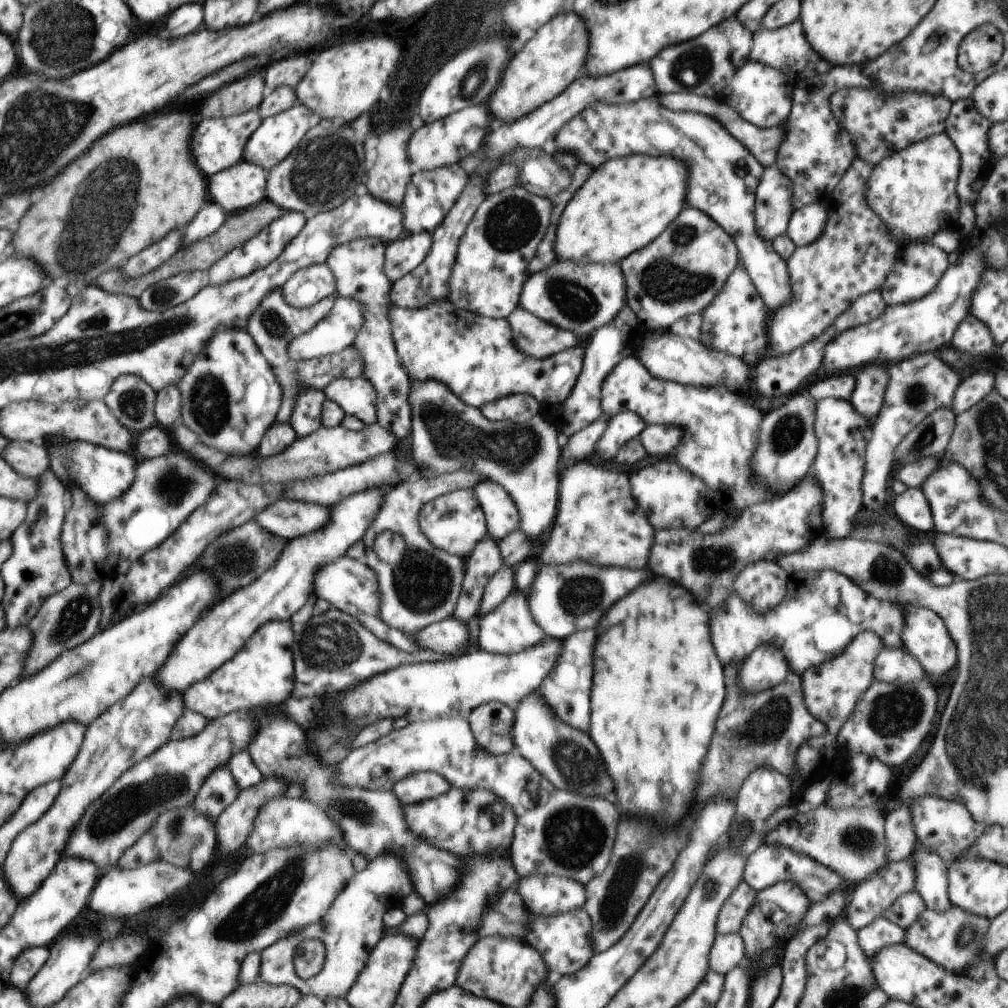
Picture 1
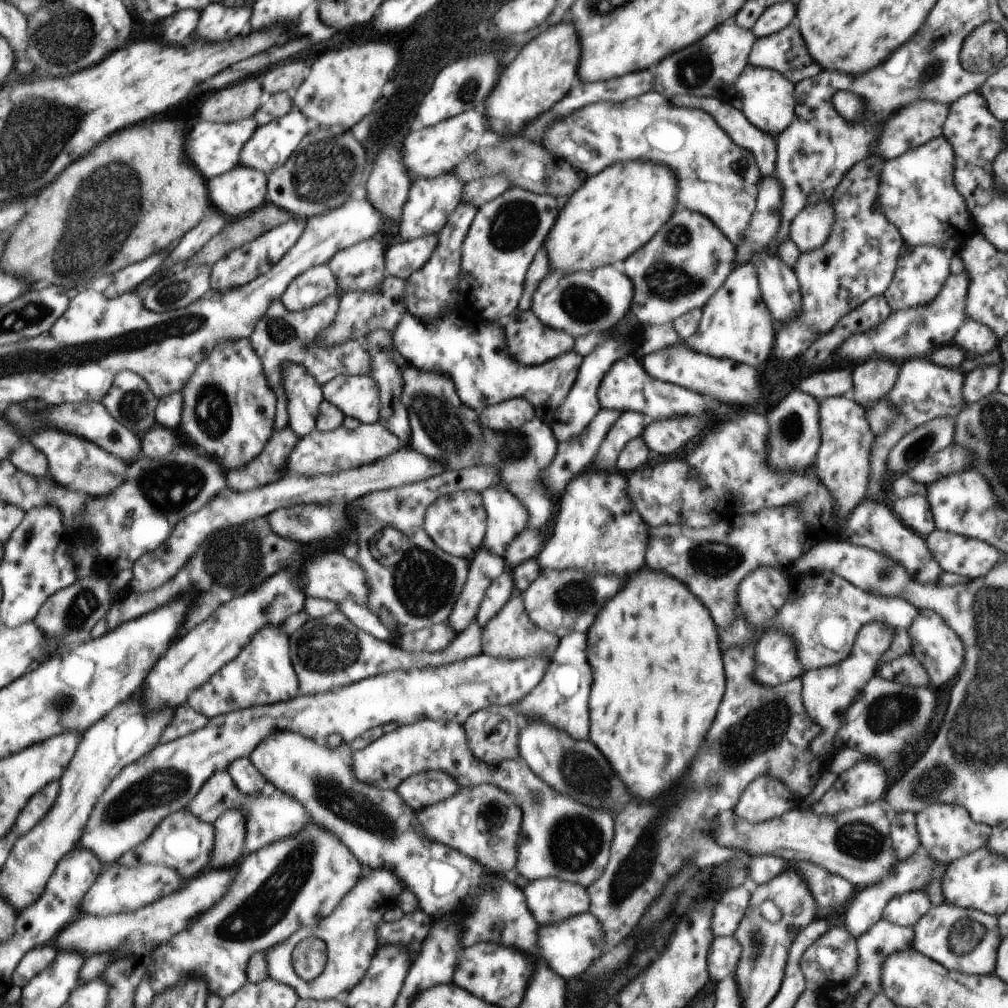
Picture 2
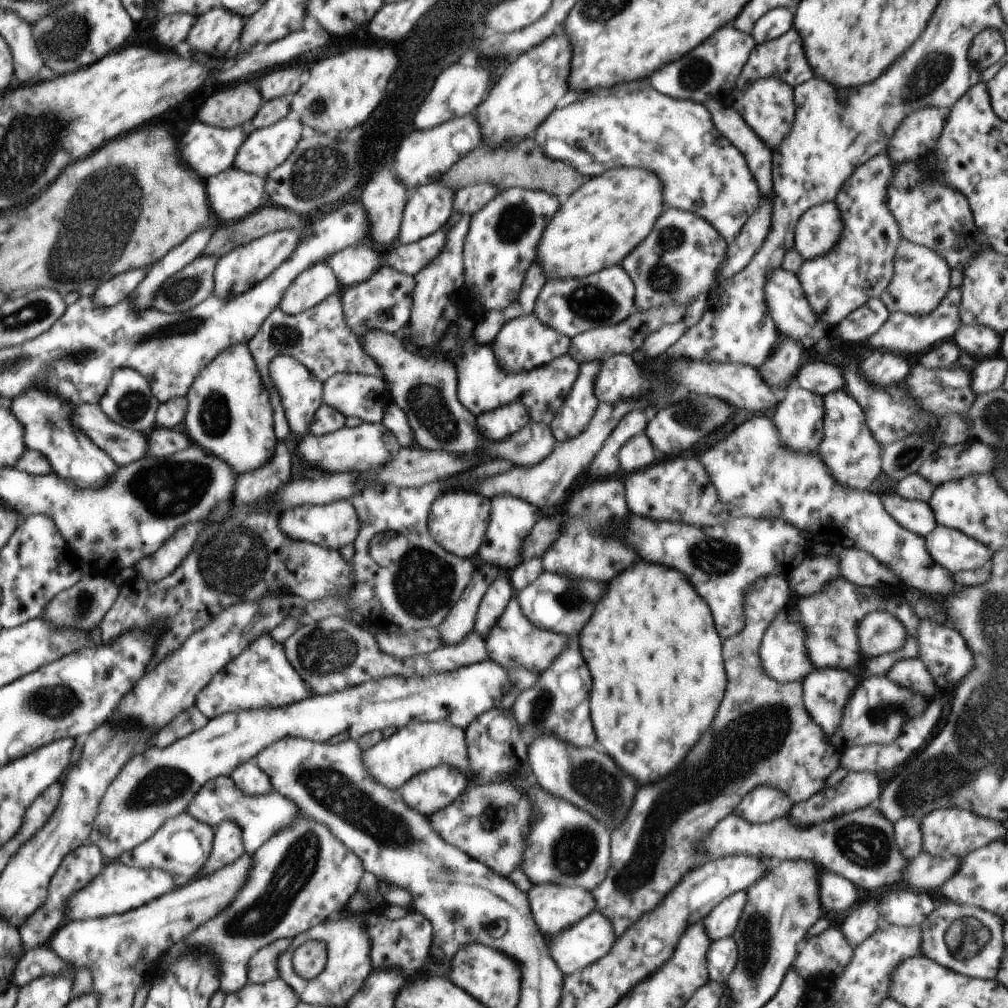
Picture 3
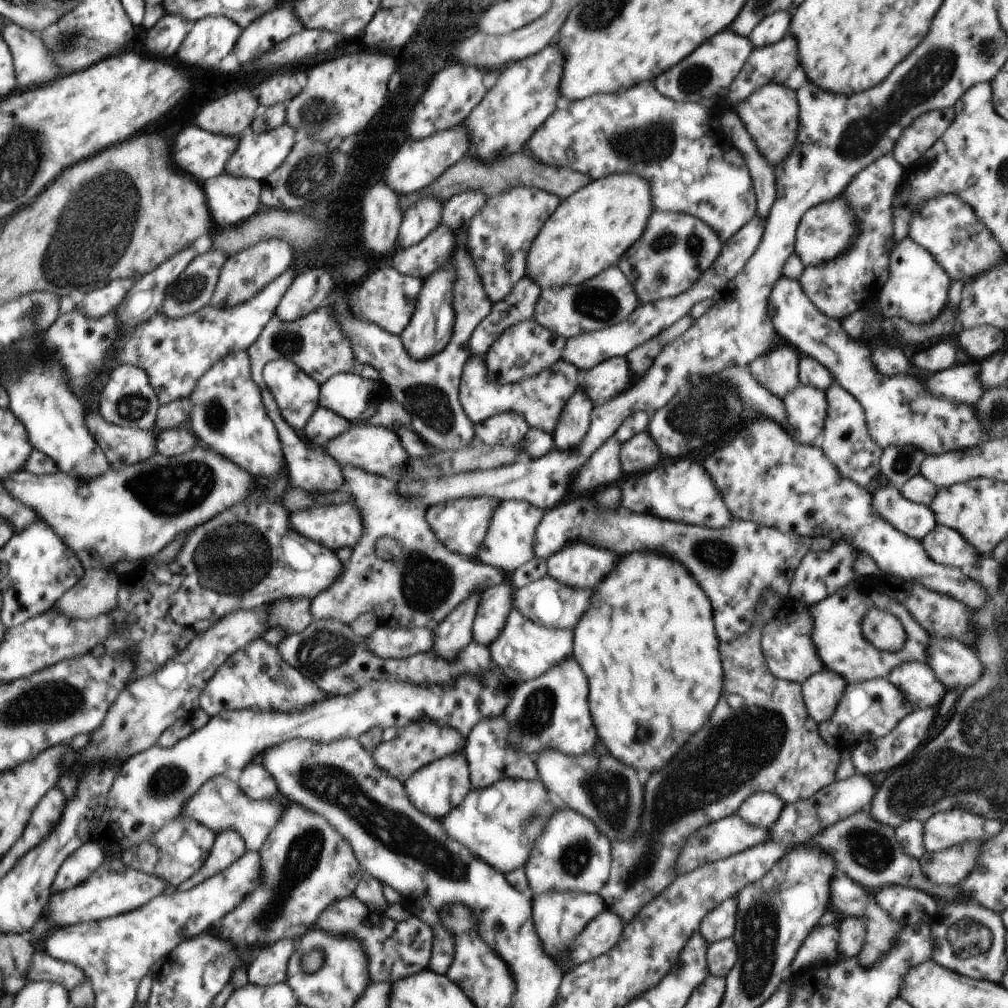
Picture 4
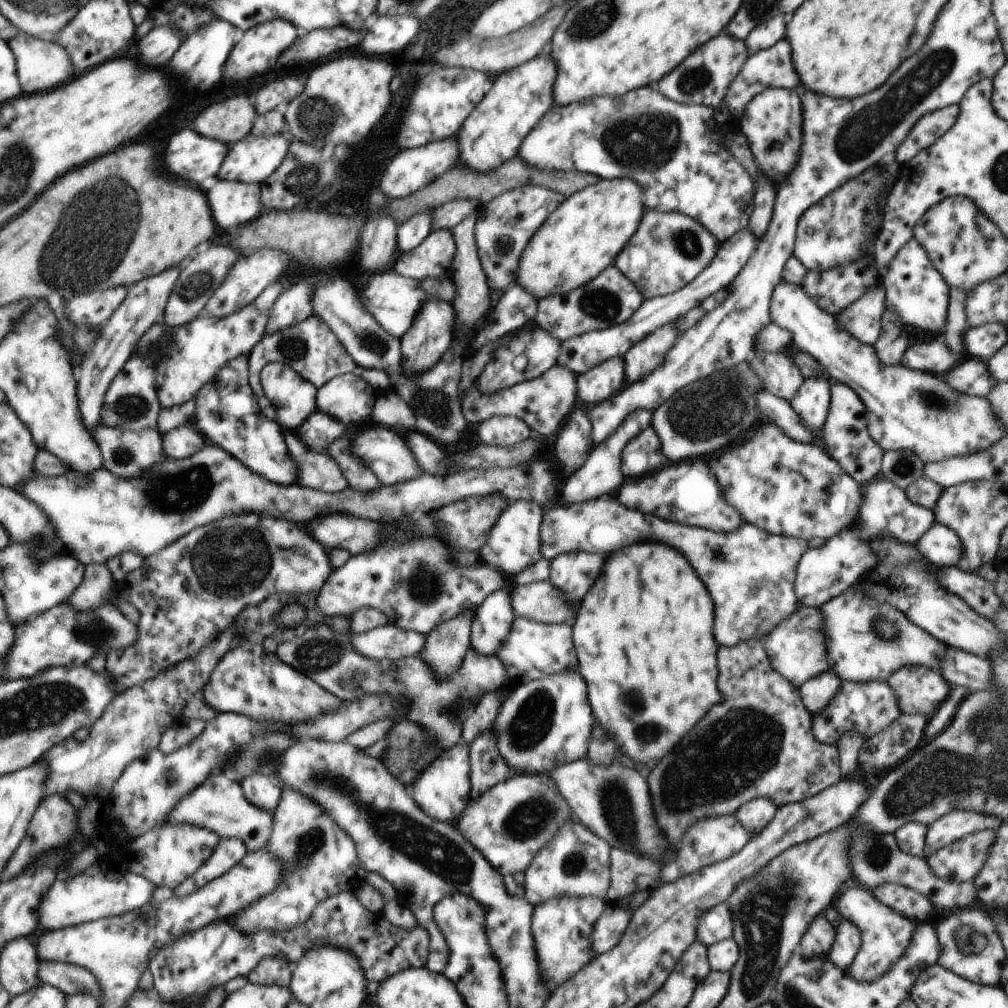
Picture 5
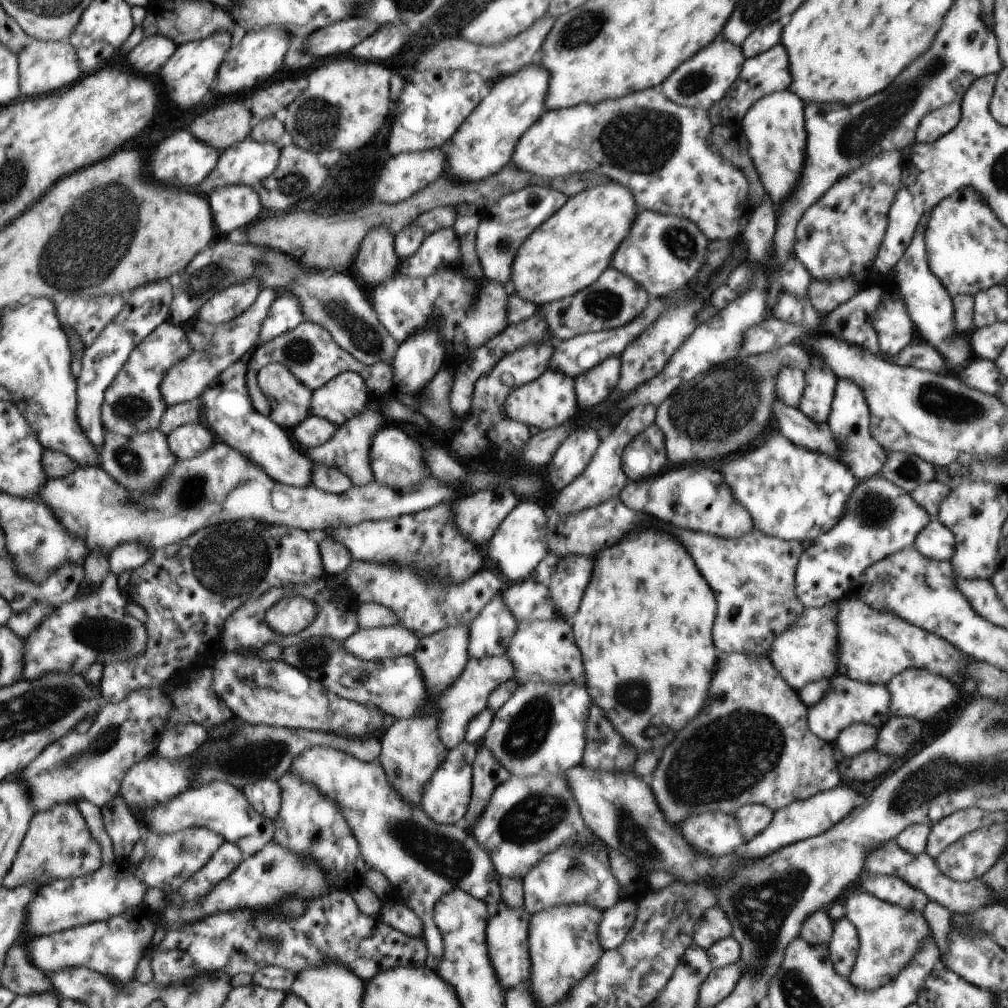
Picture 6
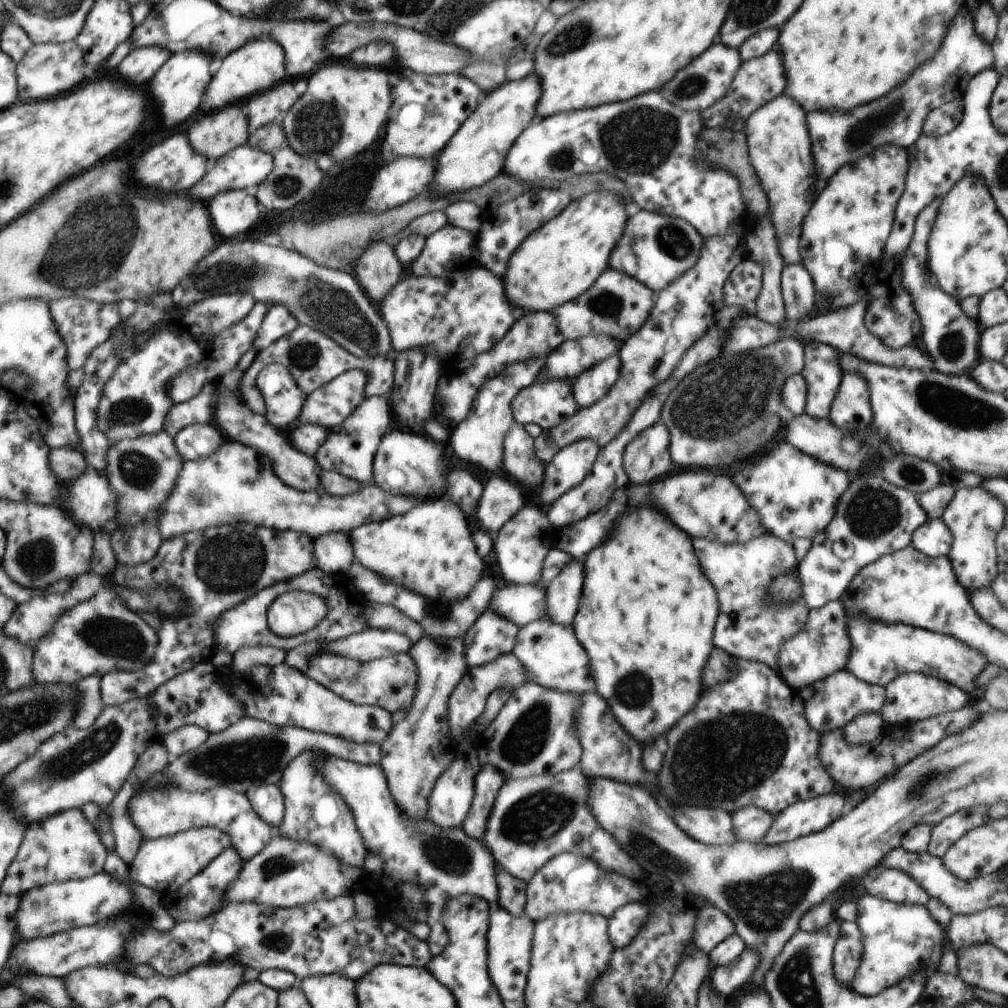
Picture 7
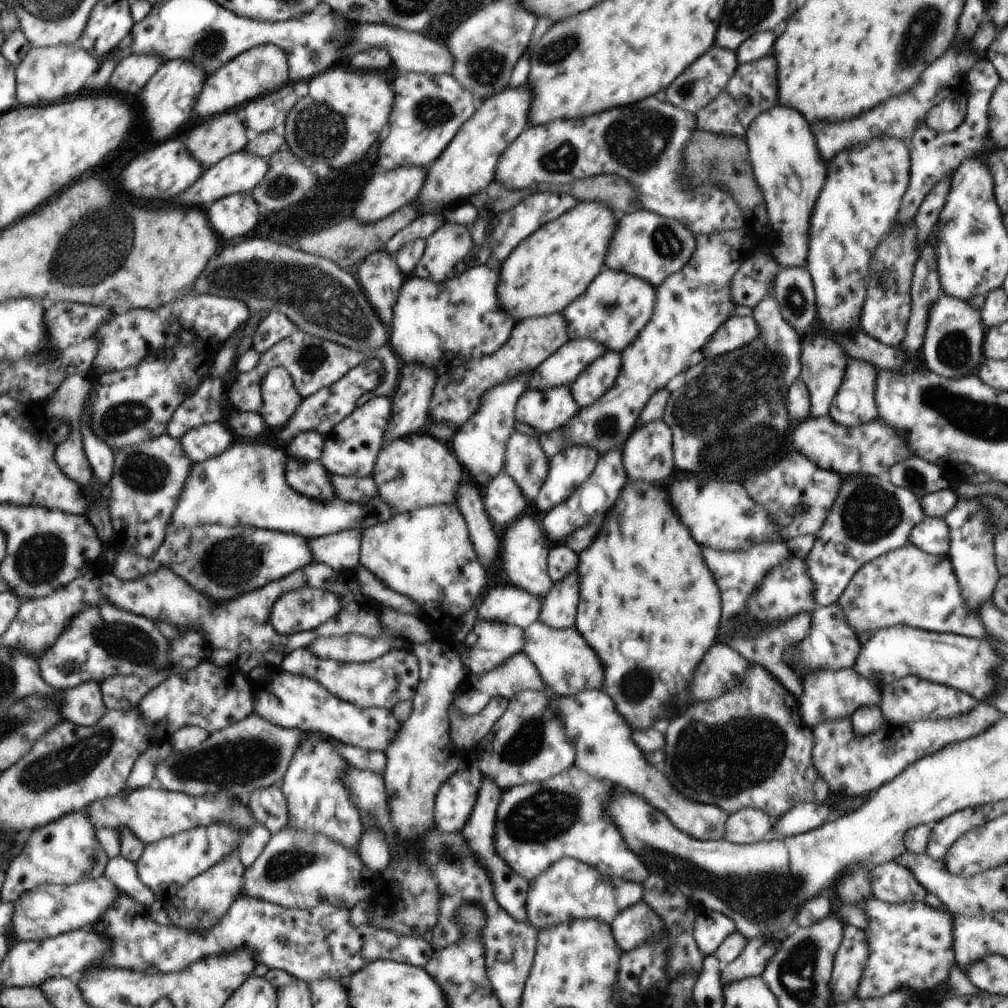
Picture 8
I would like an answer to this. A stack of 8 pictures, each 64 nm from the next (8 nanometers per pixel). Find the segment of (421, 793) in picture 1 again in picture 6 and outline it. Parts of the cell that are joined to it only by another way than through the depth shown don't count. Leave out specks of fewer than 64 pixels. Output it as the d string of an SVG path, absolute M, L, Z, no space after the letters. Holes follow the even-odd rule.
M462 742L458 748L450 750L447 759L431 775L430 782L424 787L420 808L432 820L447 825L463 823L472 796L474 756L474 746Z

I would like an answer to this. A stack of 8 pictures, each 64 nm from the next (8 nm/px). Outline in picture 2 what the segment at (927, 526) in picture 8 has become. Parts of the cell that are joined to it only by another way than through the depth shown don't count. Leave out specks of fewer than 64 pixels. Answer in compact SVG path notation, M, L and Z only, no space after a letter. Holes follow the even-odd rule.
M936 528L925 539L927 548L930 549L932 556L938 561L943 571L967 576L969 580L986 576L1004 555L987 542Z

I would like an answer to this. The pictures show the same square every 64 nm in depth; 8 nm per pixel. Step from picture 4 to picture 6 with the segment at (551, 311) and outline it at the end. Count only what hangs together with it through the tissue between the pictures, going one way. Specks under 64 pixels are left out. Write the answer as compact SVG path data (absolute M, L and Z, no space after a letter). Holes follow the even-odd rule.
M609 266L600 276L591 284L590 288L584 289L571 297L560 299L554 303L548 303L538 310L546 317L546 322L549 324L551 333L555 336L556 340L567 341L584 333L595 333L600 331L609 331L612 329L619 329L627 325L630 321L641 314L642 311L648 306L651 301L650 294L644 287L636 284L628 275L616 270L614 267Z

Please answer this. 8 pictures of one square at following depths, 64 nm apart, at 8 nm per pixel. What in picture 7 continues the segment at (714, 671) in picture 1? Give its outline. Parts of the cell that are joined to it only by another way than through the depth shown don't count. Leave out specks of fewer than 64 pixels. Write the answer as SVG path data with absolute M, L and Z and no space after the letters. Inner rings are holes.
M628 506L628 512L618 516L618 522L614 524L614 530L610 532L610 538L606 542L602 542L600 546L592 548L590 554L586 554L584 574L586 576L584 576L581 603L572 626L580 644L586 649L590 657L593 677L595 678L595 690L608 700L616 720L626 728L626 732L630 736L634 736L640 742L648 742L648 740L654 740L654 738L662 740L662 734L666 734L680 716L684 716L686 712L692 710L694 704L700 698L700 690L702 690L702 684L700 684L702 676L700 674L702 674L702 668L704 668L706 660L710 658L712 648L714 648L712 638L714 638L714 624L716 624L716 618L718 618L719 602L716 590L714 590L712 582L704 576L704 572L700 568L700 561L694 554L694 546L692 546L690 536L686 532L682 532L678 526L674 526L664 514L660 514L652 506L640 506L640 508Z

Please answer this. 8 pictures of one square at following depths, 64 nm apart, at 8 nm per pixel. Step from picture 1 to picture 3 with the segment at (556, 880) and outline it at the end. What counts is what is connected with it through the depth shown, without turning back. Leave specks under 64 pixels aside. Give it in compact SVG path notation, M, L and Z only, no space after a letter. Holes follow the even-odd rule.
M534 885L527 897L537 930L545 940L553 939L597 908L593 894L578 886Z

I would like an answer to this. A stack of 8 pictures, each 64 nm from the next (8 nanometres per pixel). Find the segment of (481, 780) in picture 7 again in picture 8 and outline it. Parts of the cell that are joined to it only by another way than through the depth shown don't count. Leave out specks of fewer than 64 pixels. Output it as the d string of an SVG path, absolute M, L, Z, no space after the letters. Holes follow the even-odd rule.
M482 779L480 790L478 791L477 803L474 805L472 818L466 822L466 826L462 829L461 835L466 839L469 849L478 858L477 862L483 865L487 874L490 874L492 880L492 890L494 890L494 898L496 902L514 918L524 922L527 918L525 909L525 900L527 899L527 890L529 880L520 876L518 873L506 864L505 860L497 853L495 847L495 829L497 828L497 808L501 801L501 788L488 779Z

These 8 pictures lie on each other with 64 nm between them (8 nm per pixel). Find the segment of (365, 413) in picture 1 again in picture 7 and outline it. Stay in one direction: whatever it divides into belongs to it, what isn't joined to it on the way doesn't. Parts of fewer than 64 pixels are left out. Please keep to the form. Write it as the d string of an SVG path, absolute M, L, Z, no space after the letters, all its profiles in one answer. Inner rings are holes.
M362 369L343 372L309 394L297 418L300 425L320 425L329 429L342 424L364 400L368 375Z

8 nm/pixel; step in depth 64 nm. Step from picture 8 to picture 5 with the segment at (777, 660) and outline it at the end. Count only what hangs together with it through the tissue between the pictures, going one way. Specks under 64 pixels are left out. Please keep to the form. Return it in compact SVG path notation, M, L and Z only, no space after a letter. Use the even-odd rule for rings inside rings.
M608 496L592 500L590 504L574 504L568 510L549 506L541 524L541 552L550 560L564 552L618 552L618 548L626 548L626 544L638 540L666 542L690 560L714 600L714 638L722 647L735 647L752 639L762 644L770 631L800 606L794 581L799 560L808 549L807 540L773 535L748 522L728 534L688 528L638 510L628 510Z

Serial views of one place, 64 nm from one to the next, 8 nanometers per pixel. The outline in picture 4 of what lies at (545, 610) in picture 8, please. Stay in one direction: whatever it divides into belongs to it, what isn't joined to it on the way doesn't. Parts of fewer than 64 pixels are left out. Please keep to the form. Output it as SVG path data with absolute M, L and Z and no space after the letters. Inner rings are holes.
M568 544L562 552L547 560L547 574L569 587L596 586L616 564L618 554L590 548L586 544Z

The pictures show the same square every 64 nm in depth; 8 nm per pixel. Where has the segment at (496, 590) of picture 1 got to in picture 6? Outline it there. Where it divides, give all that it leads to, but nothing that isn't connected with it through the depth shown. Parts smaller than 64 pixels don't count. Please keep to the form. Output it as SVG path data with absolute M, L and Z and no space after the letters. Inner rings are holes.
M496 594L469 624L469 658L480 660L506 654L517 623L504 606L501 594Z

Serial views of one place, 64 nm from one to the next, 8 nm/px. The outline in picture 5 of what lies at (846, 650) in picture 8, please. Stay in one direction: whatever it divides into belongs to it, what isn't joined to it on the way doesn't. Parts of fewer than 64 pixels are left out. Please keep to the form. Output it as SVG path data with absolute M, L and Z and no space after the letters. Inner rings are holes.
M800 604L798 610L790 618L784 619L774 630L770 631L770 634L762 640L762 645L771 667L792 686L800 688L811 678L832 671L821 608Z

